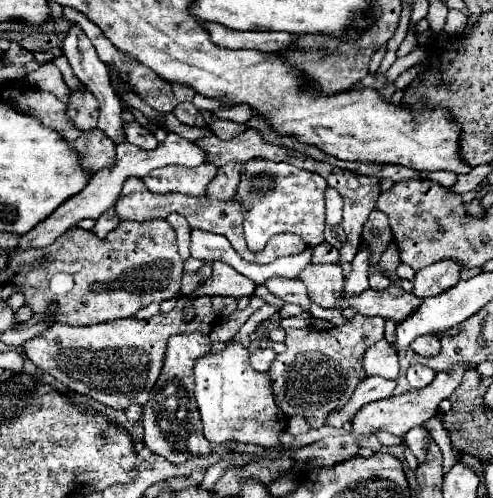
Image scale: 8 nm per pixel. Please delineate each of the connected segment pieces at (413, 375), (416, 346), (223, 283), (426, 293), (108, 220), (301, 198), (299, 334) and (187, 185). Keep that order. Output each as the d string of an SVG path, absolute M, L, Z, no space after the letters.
M411 365L411 367L407 369L407 381L409 381L409 385L411 385L413 389L423 389L423 387L427 387L427 385L433 381L433 377L435 377L435 373L433 373L433 369L429 369L427 365Z
M423 335L423 337L417 337L411 345L411 349L417 353L417 355L435 355L439 353L439 337L437 335Z
M215 261L215 263L211 265L211 269L213 269L211 277L209 277L197 291L188 295L189 301L183 312L183 317L186 321L190 321L195 315L192 301L196 297L201 295L209 295L209 297L211 297L211 295L229 295L229 297L241 299L241 297L249 297L249 295L255 293L257 283L251 281L251 279L247 279L245 275L237 273L237 271L231 269L229 265L225 265L225 263L221 263L221 261Z
M437 261L433 265L427 265L425 269L417 271L413 283L415 283L415 295L417 297L431 297L439 295L445 289L451 289L459 281L461 265L457 261Z
M115 207L107 209L99 219L97 219L97 225L93 227L93 233L97 233L99 237L105 237L111 229L115 229L119 225L119 217L115 213Z
M249 159L245 163L245 173L241 173L241 181L237 185L235 201L245 205L245 239L253 253L259 253L265 243L277 233L293 233L299 235L307 249L315 249L325 241L325 191L327 181L311 171L297 169L287 161L269 161L269 159Z
M355 315L345 325L327 331L303 327L285 329L285 333L287 351L277 355L269 369L277 407L287 417L301 415L311 427L321 427L325 425L327 413L343 407L349 401L357 383L367 377L361 367L361 357L367 347L375 345L379 339L385 337L385 319L377 315Z
M203 163L195 169L179 167L179 165L165 165L161 169L153 169L141 181L153 193L185 193L193 197L205 195L209 181L215 177L217 167L211 163Z

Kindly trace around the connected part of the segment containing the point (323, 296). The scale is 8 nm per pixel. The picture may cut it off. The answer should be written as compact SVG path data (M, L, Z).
M309 263L301 271L299 279L305 283L311 301L321 307L335 307L343 293L343 275L339 265Z

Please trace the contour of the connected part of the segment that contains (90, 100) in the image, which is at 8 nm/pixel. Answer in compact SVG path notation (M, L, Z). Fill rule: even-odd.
M73 91L67 99L67 117L77 129L89 131L97 127L99 117L99 103L89 91Z

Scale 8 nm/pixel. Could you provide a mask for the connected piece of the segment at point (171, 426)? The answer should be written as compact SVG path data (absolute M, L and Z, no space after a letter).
M177 333L169 337L165 361L157 383L153 385L153 393L149 401L143 405L143 427L145 427L145 445L151 451L163 455L171 463L179 465L189 459L189 455L207 455L209 443L201 433L201 417L195 403L195 381L193 381L193 365L195 361L211 351L211 339L205 333Z

